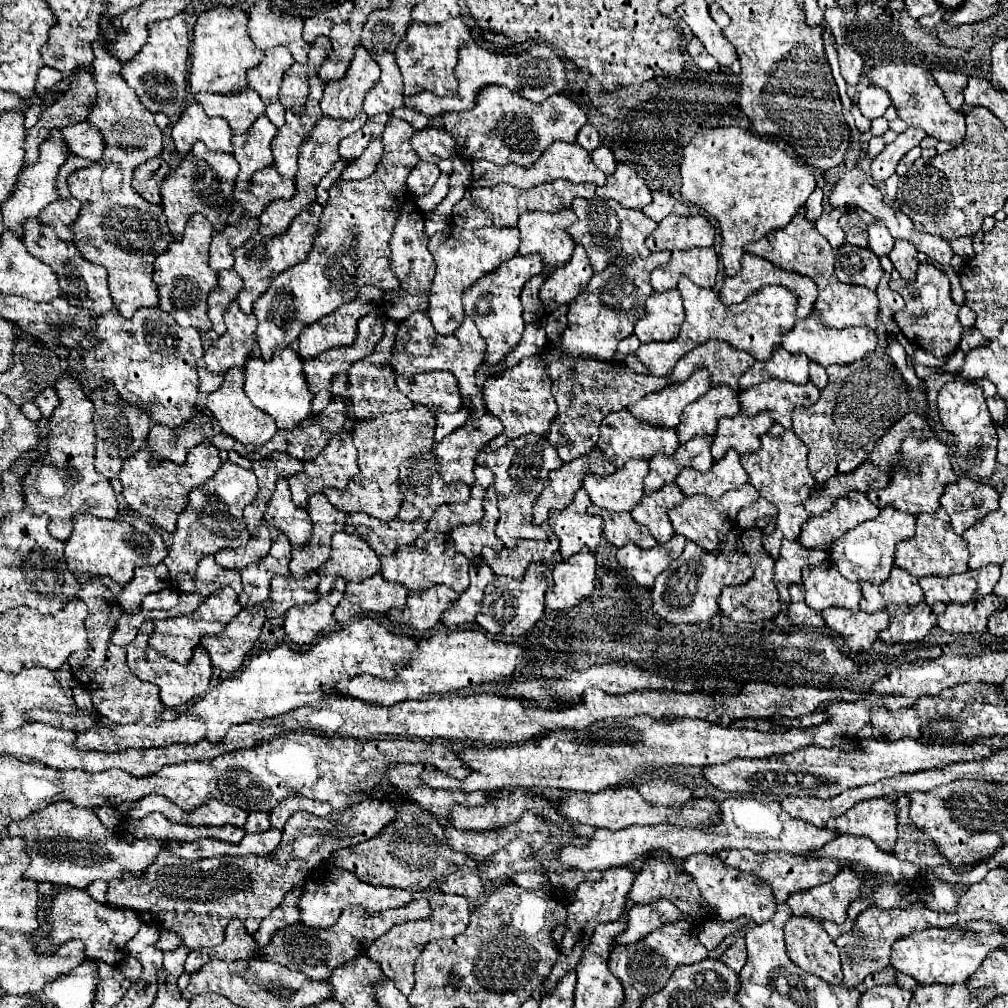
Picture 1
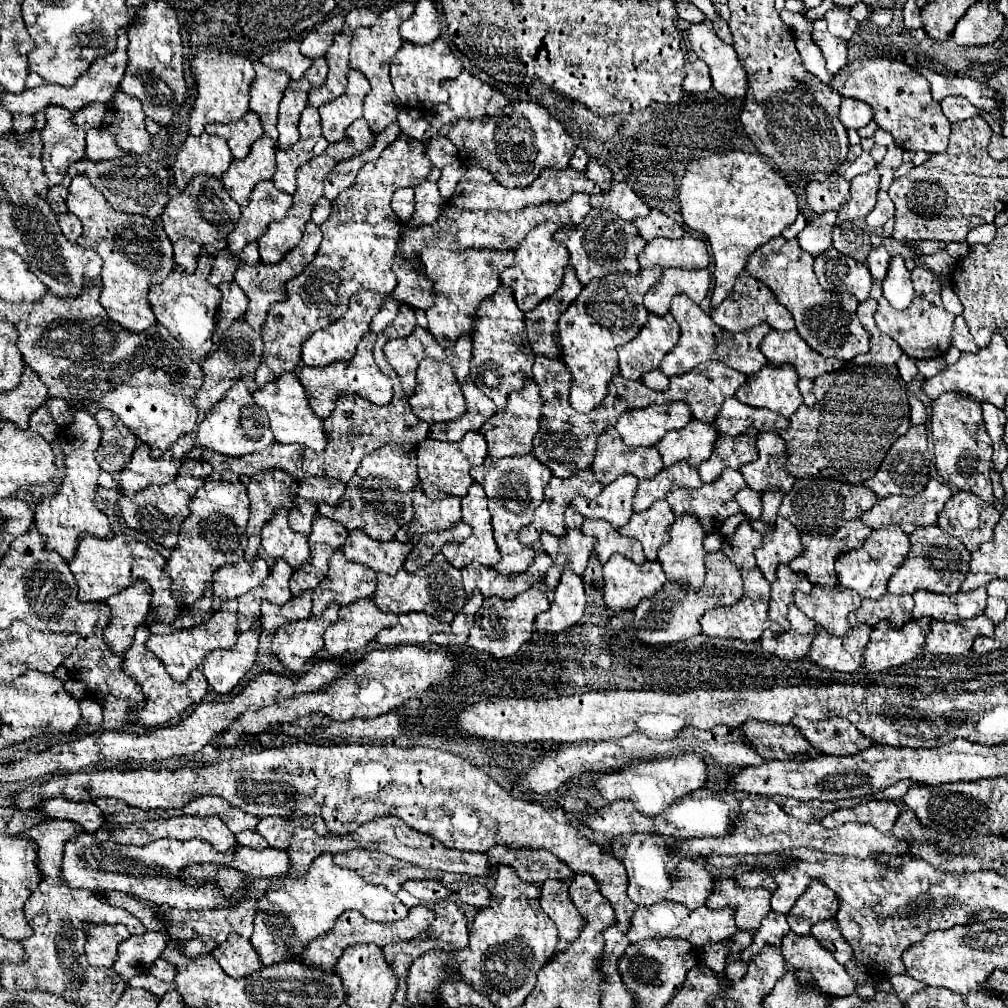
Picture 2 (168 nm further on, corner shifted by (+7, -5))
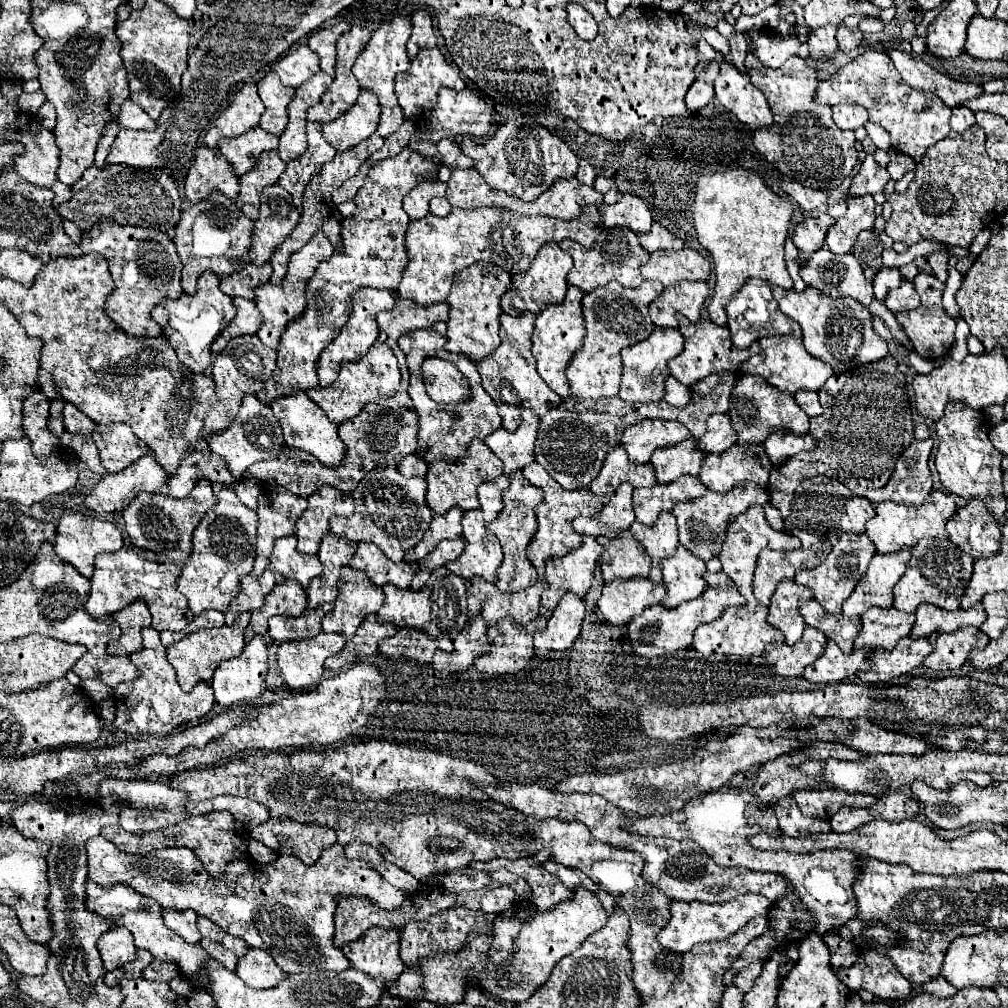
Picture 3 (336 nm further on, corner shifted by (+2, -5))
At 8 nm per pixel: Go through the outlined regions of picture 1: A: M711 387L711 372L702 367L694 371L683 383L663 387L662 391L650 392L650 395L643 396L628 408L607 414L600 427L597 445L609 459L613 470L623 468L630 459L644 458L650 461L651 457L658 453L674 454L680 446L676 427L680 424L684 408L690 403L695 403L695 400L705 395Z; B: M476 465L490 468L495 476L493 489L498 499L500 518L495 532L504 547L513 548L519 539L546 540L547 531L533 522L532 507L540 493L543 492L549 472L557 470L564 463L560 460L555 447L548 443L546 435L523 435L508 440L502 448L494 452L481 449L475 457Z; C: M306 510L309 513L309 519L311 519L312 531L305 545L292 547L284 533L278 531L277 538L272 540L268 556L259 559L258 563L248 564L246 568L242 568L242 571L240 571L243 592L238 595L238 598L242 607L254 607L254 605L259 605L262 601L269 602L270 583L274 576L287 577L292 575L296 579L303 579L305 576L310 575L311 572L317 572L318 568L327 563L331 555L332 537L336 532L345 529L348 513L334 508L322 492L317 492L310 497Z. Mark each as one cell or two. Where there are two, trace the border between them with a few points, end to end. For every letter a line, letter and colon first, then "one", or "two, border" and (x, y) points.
A: two, border (628, 408), (632, 415), (643, 422), (651, 423), (654, 426), (675, 427)
B: one
C: two, border (292, 547), (287, 565), (290, 574)

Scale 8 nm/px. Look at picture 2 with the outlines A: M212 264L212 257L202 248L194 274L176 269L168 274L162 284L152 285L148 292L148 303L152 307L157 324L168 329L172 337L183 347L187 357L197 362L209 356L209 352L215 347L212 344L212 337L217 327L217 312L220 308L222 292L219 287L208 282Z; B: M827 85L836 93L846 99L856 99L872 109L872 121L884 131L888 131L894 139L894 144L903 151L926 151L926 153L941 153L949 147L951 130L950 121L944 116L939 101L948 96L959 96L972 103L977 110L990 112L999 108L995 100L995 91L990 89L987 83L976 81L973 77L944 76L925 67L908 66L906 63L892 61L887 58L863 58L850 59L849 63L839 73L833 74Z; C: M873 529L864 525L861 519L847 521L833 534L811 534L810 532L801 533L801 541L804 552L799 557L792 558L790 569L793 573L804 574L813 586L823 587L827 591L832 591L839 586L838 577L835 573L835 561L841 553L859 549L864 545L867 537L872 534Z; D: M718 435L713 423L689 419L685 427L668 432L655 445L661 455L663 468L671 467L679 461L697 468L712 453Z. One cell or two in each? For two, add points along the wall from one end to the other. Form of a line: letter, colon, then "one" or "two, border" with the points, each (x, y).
A: one
B: two, border (912, 68), (925, 78), (931, 96), (938, 102)
C: one
D: one

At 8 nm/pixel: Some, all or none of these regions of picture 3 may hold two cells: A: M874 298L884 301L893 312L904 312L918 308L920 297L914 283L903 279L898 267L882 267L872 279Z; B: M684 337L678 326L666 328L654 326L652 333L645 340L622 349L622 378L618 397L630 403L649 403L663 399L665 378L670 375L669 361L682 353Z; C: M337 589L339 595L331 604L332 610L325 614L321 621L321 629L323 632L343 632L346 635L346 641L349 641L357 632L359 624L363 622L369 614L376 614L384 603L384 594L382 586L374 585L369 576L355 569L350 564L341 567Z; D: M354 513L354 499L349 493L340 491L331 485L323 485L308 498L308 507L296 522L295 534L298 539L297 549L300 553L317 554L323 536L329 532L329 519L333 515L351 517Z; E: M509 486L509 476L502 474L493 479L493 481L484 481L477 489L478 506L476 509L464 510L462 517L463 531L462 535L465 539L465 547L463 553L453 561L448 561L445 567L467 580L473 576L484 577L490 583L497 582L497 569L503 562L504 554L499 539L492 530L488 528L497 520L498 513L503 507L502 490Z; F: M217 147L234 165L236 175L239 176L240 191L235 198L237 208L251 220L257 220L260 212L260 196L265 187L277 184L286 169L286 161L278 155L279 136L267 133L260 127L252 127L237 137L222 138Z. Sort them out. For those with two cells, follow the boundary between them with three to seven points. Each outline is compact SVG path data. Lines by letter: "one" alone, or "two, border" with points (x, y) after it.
A: two, border (903, 279), (883, 298), (884, 300)
B: one
C: one
D: one
E: one
F: two, border (277, 150), (265, 150), (257, 158), (253, 166), (239, 176)

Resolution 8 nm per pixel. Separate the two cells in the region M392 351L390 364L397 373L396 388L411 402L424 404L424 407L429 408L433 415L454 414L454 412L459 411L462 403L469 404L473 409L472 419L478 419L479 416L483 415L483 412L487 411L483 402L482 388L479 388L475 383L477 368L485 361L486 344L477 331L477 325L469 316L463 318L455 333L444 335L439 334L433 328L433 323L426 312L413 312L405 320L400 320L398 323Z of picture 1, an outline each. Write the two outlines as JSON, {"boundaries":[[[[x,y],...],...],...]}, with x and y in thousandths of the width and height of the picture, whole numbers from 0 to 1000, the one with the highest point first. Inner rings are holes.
{"boundaries":[[[[410,310],[402,317],[397,317],[389,346],[388,363],[394,371],[411,372],[428,368],[448,369],[454,378],[458,400],[469,406],[468,416],[474,416],[483,408],[479,399],[478,385],[472,382],[472,368],[481,358],[482,341],[468,315],[461,313],[451,330],[436,331],[423,310]]],[[[445,368],[394,371],[393,385],[408,399],[421,401],[430,412],[450,411],[458,403],[454,378]]]]}

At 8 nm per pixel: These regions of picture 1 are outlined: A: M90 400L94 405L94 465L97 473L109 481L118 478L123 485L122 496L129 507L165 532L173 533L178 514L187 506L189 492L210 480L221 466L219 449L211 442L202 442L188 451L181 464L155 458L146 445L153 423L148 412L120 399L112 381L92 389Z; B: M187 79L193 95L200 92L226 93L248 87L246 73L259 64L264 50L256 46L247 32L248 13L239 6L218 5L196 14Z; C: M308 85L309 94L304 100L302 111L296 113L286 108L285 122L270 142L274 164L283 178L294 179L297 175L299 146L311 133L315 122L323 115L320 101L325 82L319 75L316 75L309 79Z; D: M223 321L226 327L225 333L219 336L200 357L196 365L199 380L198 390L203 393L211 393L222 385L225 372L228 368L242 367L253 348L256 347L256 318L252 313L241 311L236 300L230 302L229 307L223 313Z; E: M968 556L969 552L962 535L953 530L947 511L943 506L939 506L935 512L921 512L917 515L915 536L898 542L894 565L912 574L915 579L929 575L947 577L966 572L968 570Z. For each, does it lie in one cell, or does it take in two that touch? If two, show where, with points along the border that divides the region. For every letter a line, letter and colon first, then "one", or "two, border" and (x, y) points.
A: two, border (145, 445), (139, 448), (120, 467), (118, 477)
B: one
C: one
D: one
E: one

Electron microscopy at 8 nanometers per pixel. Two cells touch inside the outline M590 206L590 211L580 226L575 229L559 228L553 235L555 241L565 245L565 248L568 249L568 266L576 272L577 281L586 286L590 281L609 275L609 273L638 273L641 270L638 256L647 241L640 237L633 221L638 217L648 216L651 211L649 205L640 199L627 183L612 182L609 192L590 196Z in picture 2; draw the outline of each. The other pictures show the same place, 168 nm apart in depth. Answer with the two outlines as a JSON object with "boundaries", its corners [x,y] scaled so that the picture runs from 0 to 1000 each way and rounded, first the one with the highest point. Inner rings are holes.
{"boundaries":[[[[607,181],[604,190],[586,193],[585,204],[601,207],[623,220],[628,220],[633,215],[643,214],[646,209],[644,203],[618,181]]],[[[585,206],[575,224],[555,226],[549,235],[563,247],[563,264],[571,270],[572,279],[578,284],[604,271],[633,271],[636,268],[633,254],[642,240],[633,232],[629,220],[619,219],[601,207],[592,206]]]]}

